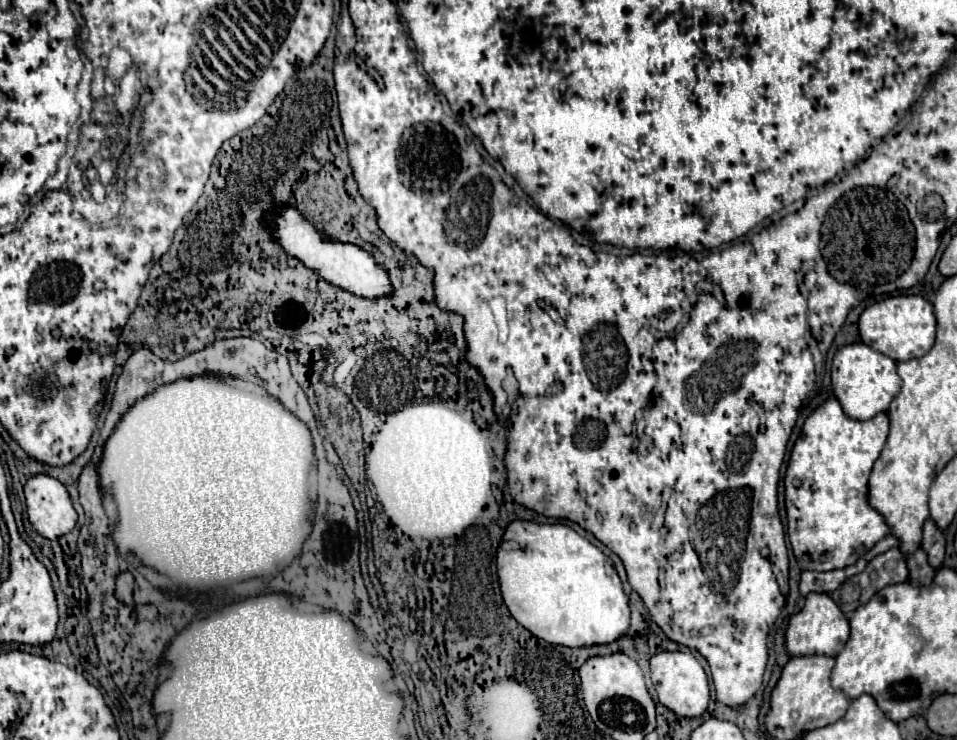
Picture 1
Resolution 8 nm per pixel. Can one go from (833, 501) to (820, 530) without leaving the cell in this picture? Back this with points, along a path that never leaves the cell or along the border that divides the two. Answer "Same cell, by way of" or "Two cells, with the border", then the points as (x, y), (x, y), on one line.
Same cell, by way of (822, 514)

